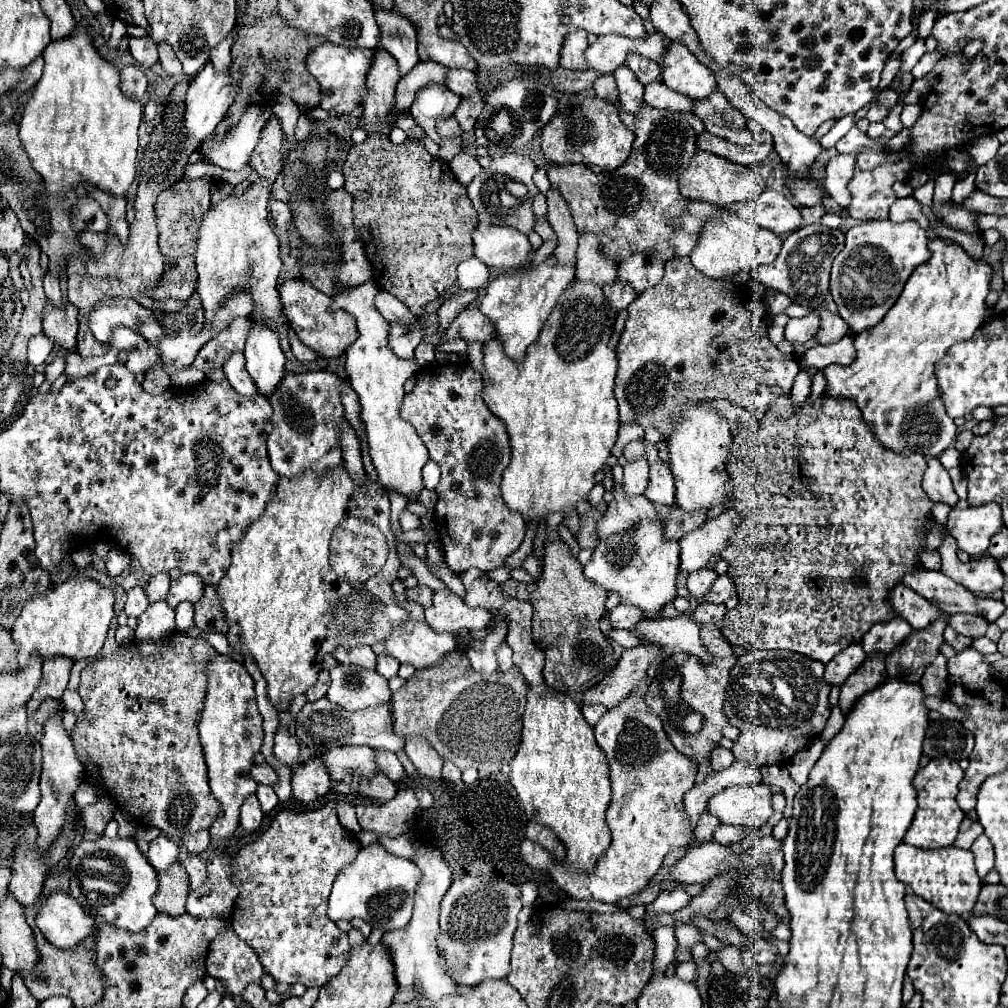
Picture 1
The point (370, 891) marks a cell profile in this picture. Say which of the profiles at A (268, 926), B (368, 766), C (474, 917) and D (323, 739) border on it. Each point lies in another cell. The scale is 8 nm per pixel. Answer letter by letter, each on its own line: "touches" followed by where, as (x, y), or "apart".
A: touches (332, 886)
B: apart
C: apart
D: apart

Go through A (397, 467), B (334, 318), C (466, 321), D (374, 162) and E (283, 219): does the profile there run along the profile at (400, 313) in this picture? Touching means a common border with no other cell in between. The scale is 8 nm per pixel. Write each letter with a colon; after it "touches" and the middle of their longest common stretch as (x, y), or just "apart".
A: touches (377, 308)
B: apart
C: apart
D: touches (401, 301)
E: apart

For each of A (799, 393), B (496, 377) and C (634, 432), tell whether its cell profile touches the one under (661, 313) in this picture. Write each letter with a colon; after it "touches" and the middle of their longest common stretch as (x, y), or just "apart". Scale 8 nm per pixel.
A: touches (794, 381)
B: touches (613, 387)
C: touches (633, 423)

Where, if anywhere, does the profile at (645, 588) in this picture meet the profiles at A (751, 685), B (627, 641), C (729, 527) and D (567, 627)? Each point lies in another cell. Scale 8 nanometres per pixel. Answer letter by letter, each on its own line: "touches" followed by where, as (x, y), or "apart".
A: apart
B: apart
C: touches (679, 554)
D: touches (593, 582)

